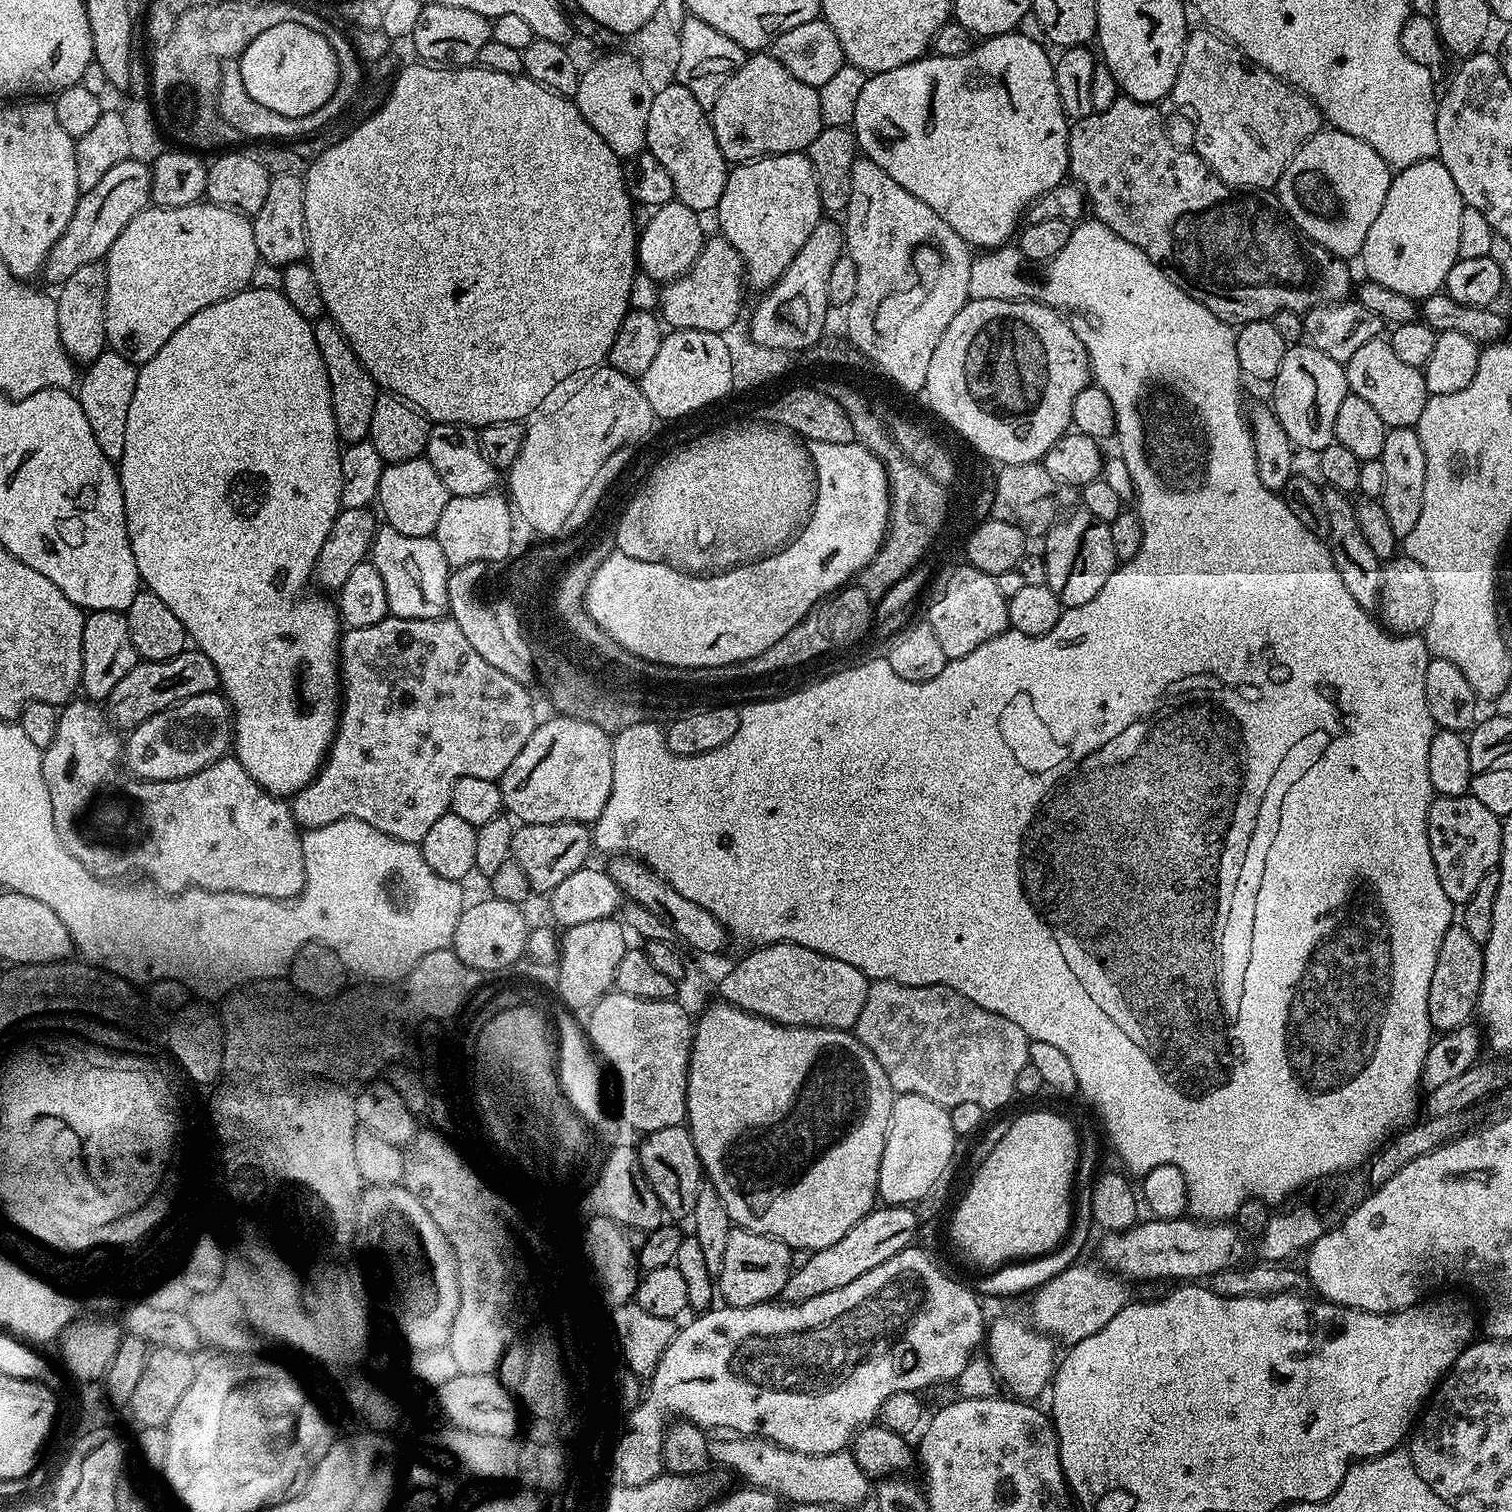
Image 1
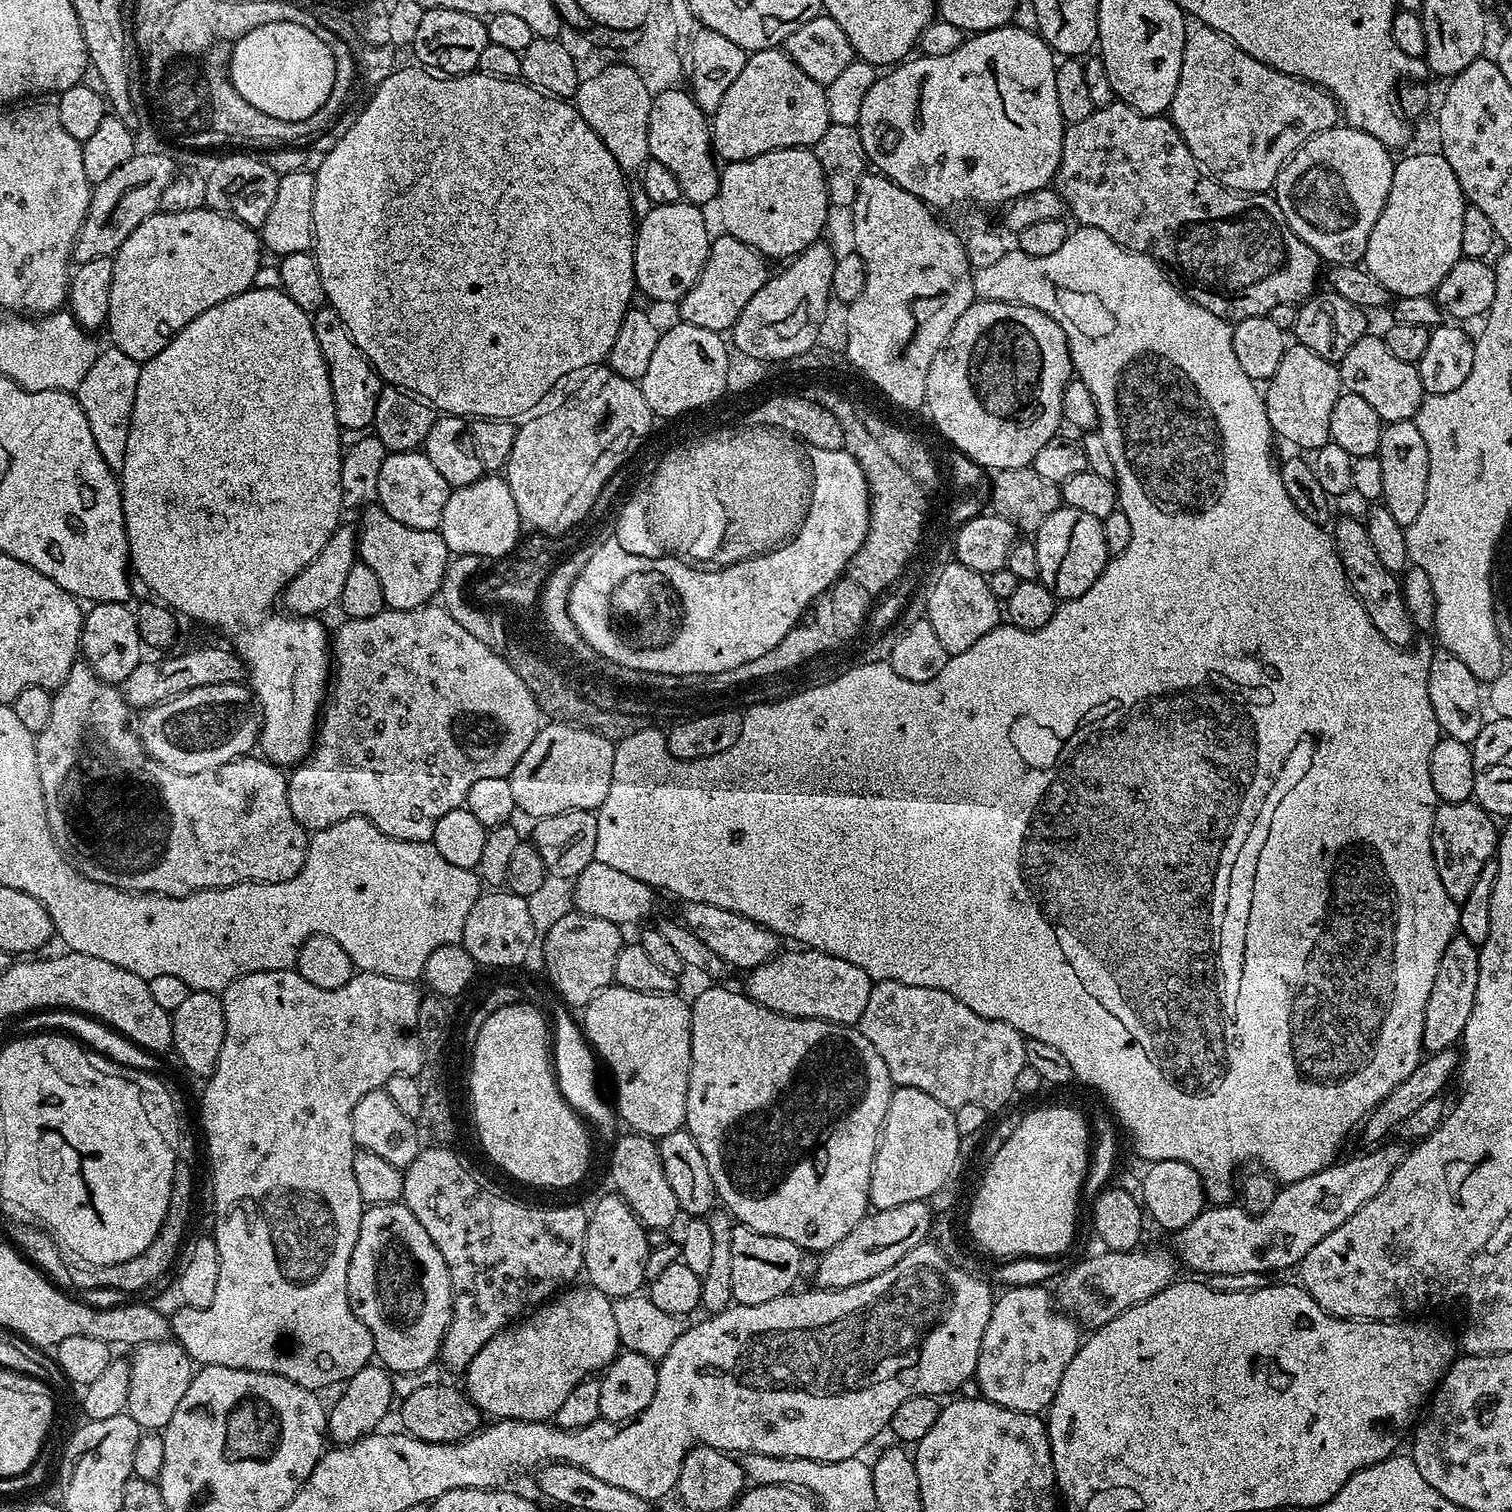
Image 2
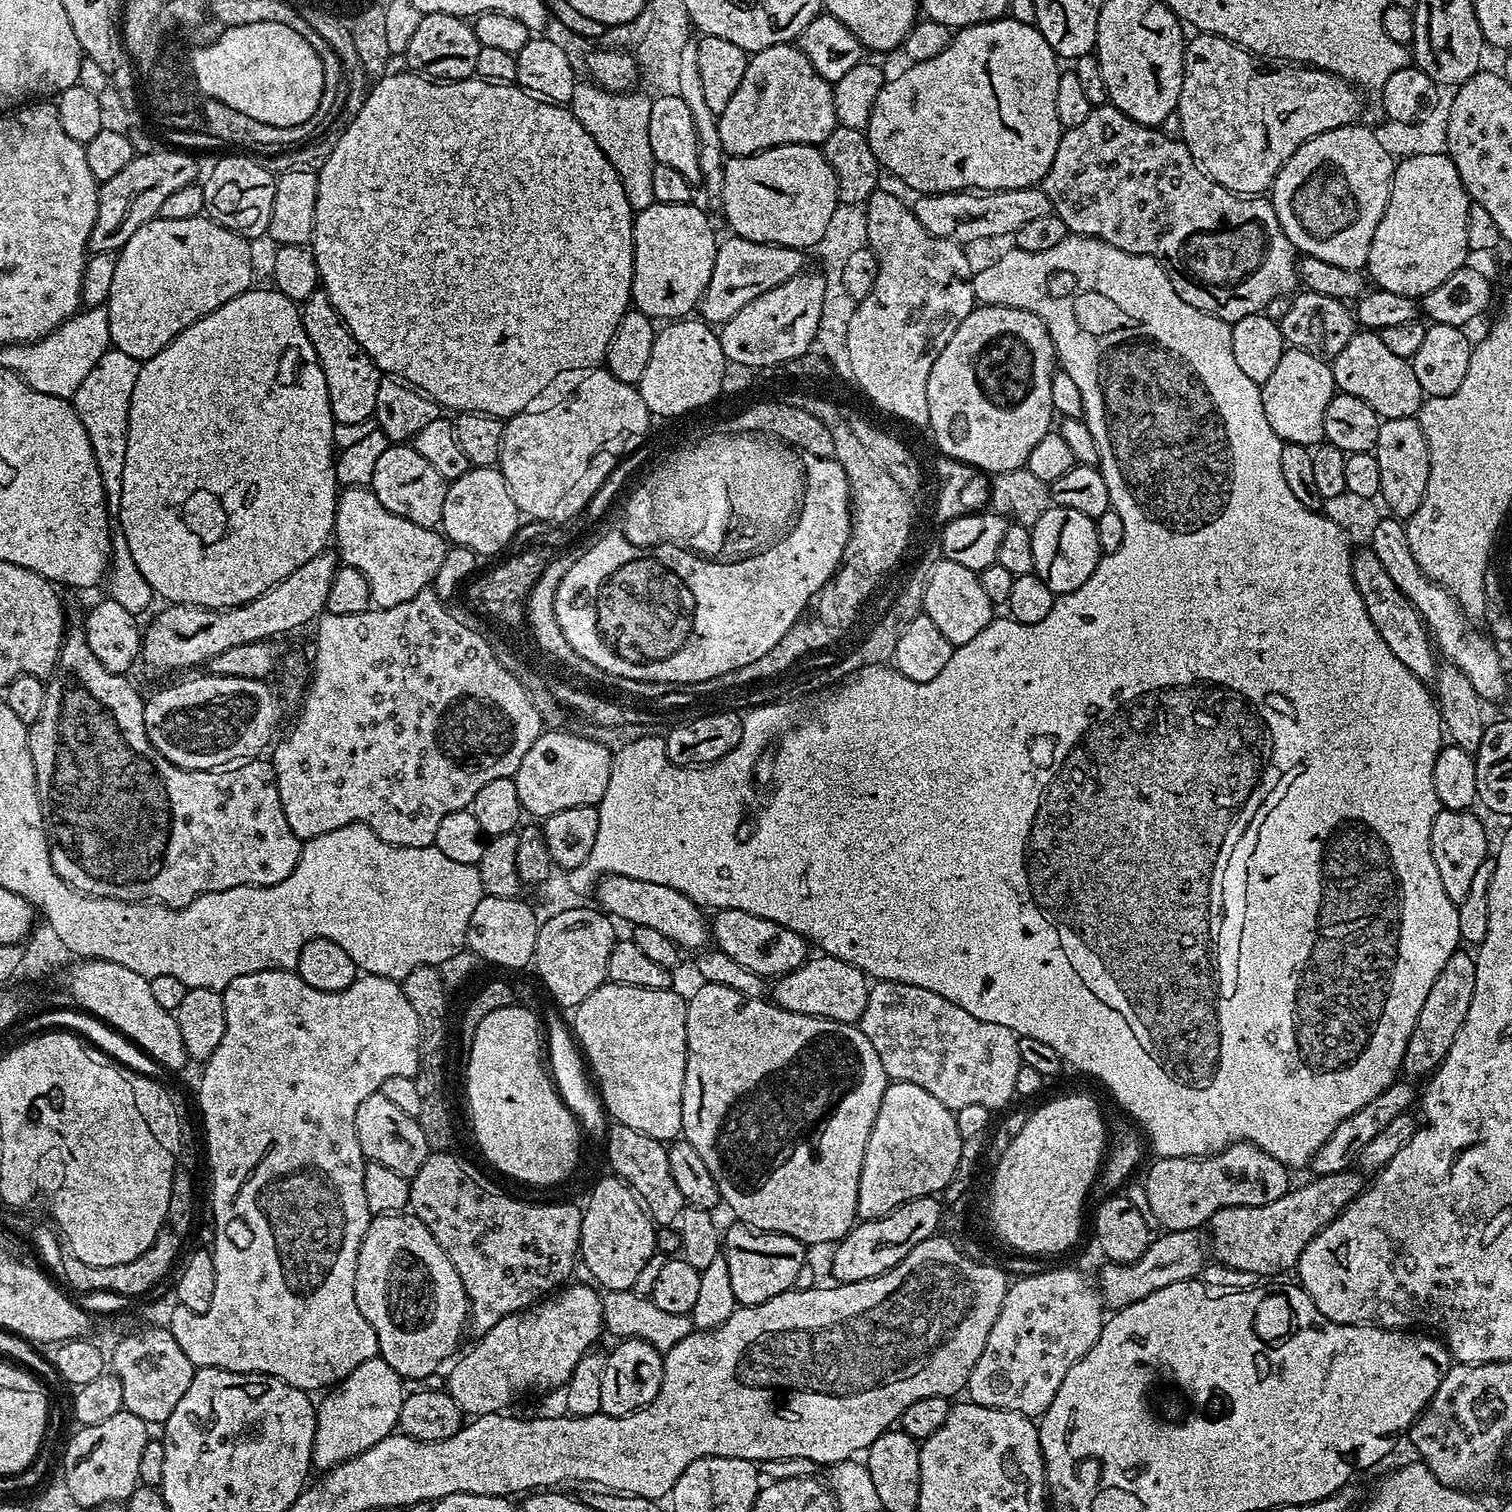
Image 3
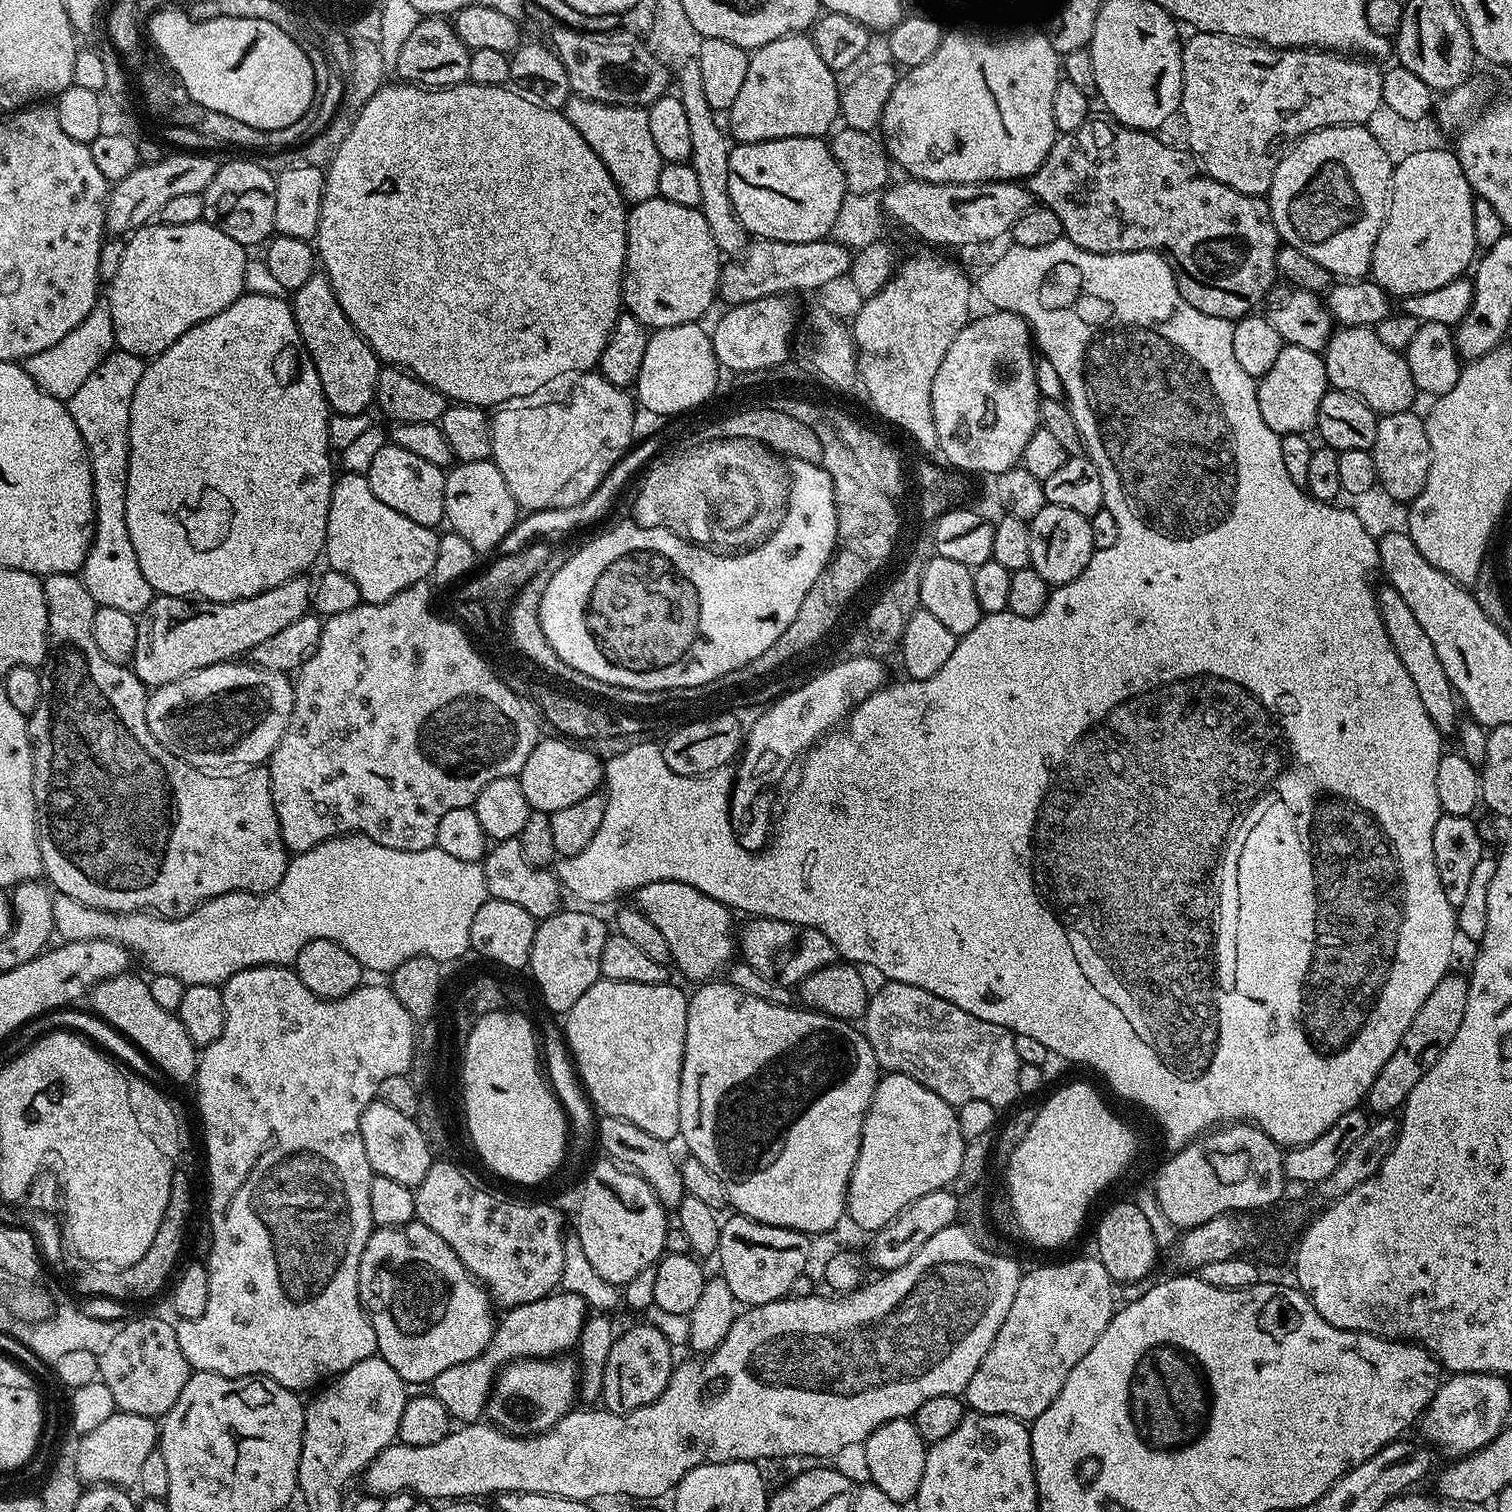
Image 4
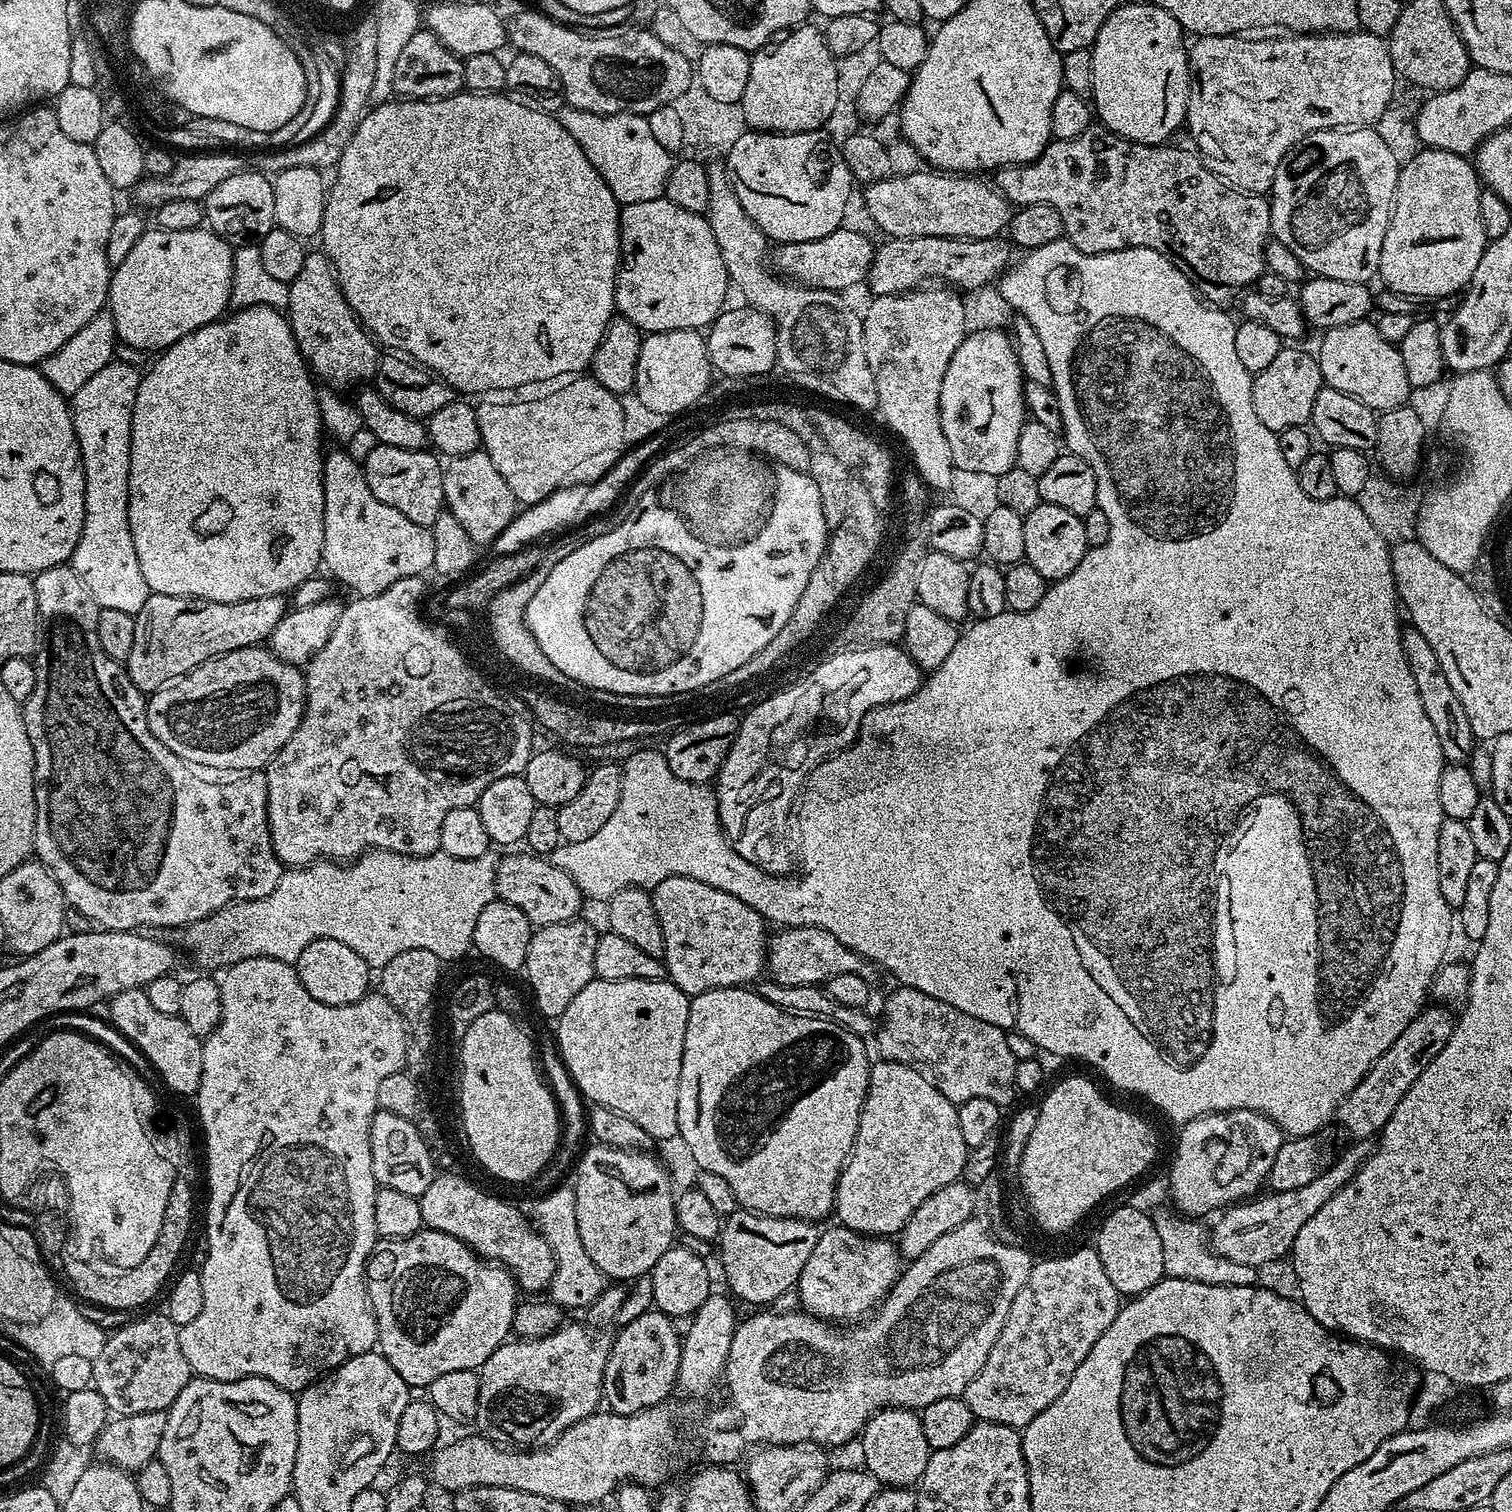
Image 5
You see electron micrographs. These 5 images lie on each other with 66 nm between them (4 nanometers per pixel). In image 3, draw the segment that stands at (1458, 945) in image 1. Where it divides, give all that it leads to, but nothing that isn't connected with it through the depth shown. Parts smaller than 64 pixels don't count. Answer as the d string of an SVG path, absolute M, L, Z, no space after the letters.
M1457 950L1446 961L1446 966L1442 966L1442 971L1439 972L1438 978L1434 978L1434 986L1430 986L1430 994L1426 994L1426 1003L1422 1005L1422 1010L1418 1010L1418 1018L1414 1022L1414 1034L1410 1034L1410 1042L1406 1046L1406 1054L1404 1055L1403 1075L1408 1078L1416 1078L1412 1076L1427 1077L1429 1074L1436 1071L1437 1066L1446 1058L1446 1054L1450 1050L1450 1045L1454 1042L1454 1038L1458 1038L1458 1030L1462 1027L1462 1022L1466 1022L1466 1010L1470 1010L1470 998L1474 998L1474 978L1476 977L1476 961L1471 951Z

